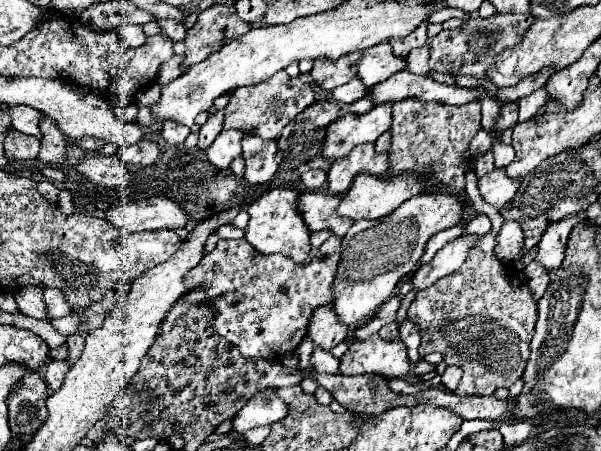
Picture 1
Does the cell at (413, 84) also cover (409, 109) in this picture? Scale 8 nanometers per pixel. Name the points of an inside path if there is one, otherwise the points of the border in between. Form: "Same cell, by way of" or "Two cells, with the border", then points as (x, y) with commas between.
Two cells, with the border (392, 103), (408, 98), (417, 98), (422, 100), (422, 102), (439, 102), (452, 106), (463, 106), (473, 101), (479, 101)

